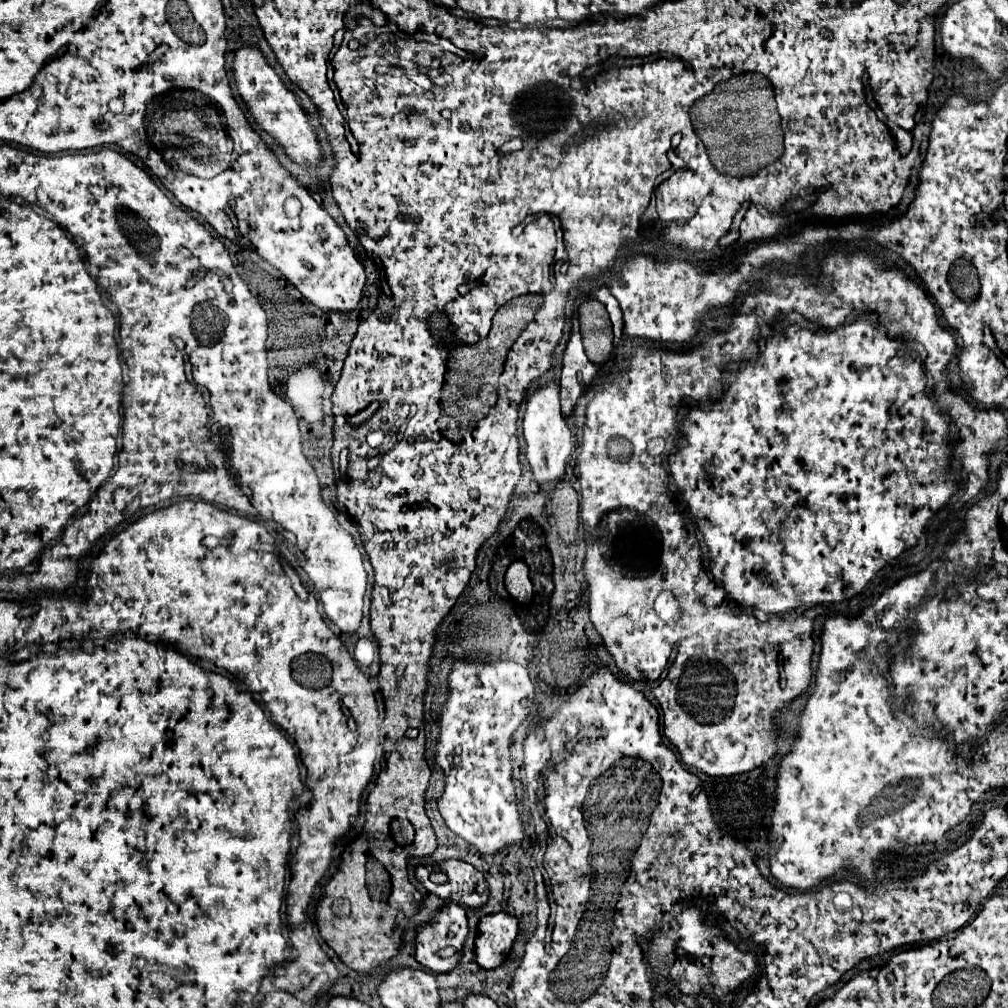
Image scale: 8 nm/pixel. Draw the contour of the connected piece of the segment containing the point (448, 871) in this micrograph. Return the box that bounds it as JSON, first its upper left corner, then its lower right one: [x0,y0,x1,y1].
[415,859,487,909]

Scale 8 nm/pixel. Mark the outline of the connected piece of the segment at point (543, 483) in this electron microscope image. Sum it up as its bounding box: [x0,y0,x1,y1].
[523,383,573,487]

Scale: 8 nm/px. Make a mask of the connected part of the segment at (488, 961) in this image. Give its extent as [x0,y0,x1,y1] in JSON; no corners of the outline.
[475,913,519,969]

